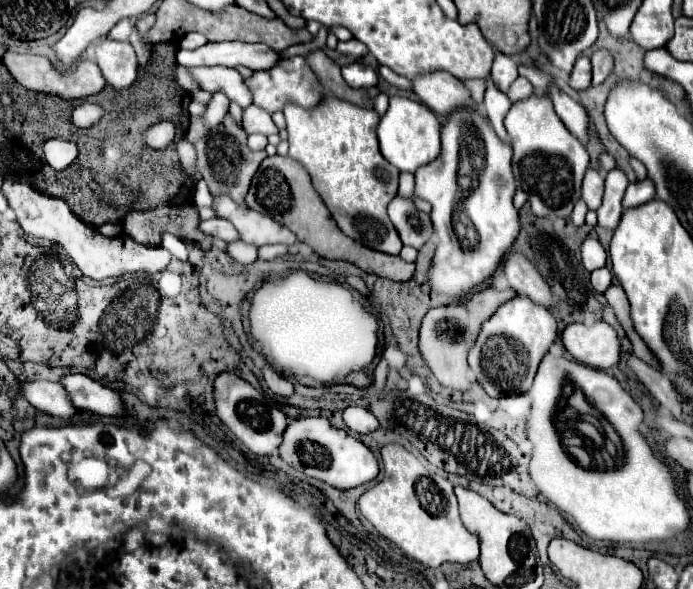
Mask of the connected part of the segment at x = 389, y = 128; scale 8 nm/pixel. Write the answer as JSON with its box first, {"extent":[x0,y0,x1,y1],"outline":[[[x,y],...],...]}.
{"extent":[376,96,440,172],"outline":[[[392,96],[386,114],[380,118],[376,136],[380,142],[382,156],[394,164],[400,172],[414,172],[418,166],[432,162],[432,158],[440,152],[440,122],[432,110],[428,110],[422,102]]]}

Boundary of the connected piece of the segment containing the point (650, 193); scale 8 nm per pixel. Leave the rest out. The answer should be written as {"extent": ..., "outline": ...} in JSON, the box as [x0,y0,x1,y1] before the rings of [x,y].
{"extent":[622,180,654,210],"outline":[[[642,180],[642,182],[634,182],[628,186],[626,194],[624,194],[624,200],[622,200],[622,206],[624,210],[630,210],[630,208],[638,208],[646,202],[650,202],[654,198],[654,186],[650,180]]]}

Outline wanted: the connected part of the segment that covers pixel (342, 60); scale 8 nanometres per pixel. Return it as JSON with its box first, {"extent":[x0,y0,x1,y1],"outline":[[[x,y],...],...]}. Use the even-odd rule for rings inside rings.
{"extent":[336,38,368,66],"outline":[[[352,38],[352,40],[348,40],[348,42],[338,42],[336,52],[340,54],[340,58],[336,60],[336,64],[338,64],[338,66],[348,66],[348,64],[356,62],[358,58],[366,56],[366,54],[368,54],[368,48],[366,48],[360,40]]]}

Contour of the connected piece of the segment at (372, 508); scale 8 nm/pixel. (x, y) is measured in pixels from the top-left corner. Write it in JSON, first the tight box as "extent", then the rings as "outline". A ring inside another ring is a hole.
{"extent":[358,444,478,568],"outline":[[[386,444],[382,448],[382,462],[384,478],[358,500],[362,516],[384,538],[428,568],[438,568],[444,562],[468,564],[478,560],[478,538],[460,520],[452,484],[444,478],[430,476],[426,466],[400,444]]]}

